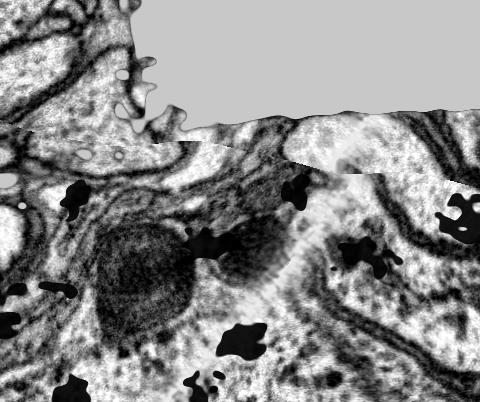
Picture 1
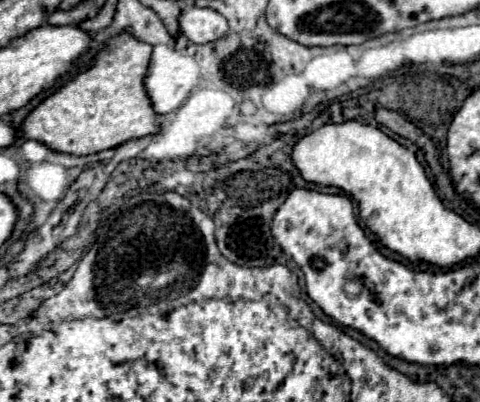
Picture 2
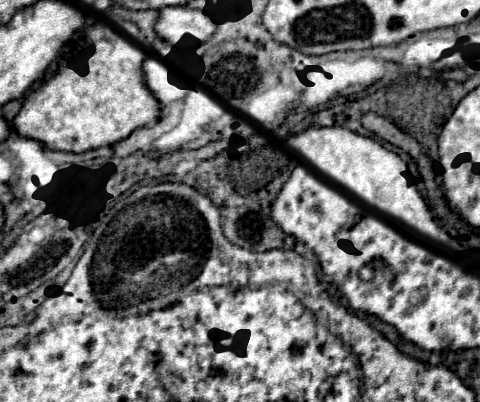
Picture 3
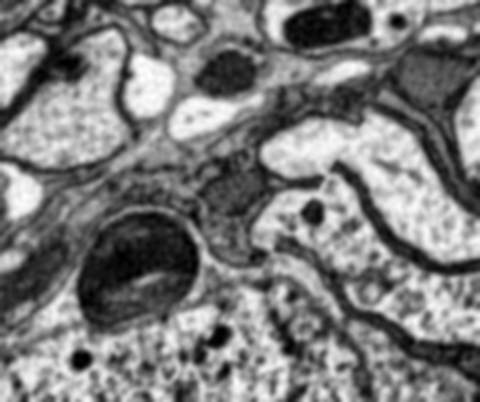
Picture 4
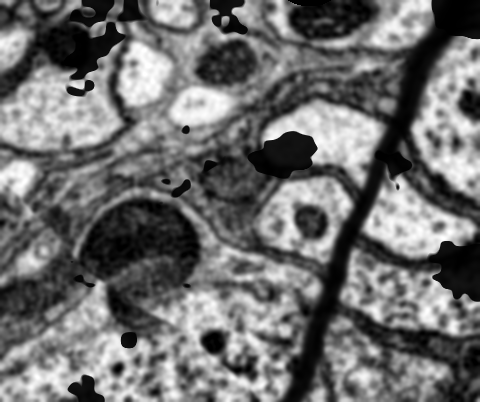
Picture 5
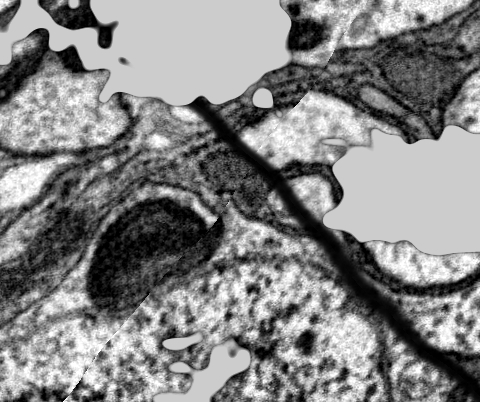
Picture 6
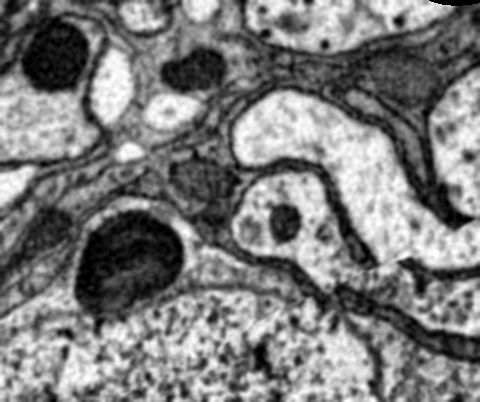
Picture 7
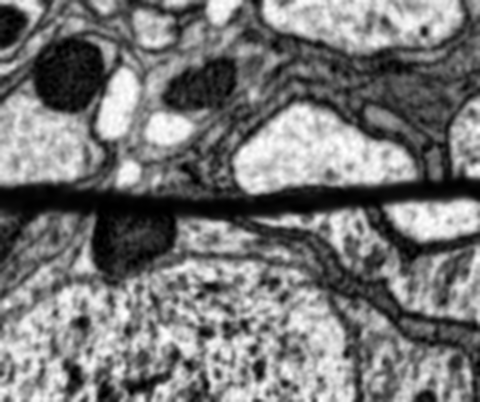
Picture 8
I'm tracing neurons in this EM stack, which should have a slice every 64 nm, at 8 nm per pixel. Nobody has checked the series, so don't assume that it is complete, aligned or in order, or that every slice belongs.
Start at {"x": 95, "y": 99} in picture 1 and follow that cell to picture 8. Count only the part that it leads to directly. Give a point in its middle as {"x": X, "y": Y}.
{"x": 46, "y": 126}

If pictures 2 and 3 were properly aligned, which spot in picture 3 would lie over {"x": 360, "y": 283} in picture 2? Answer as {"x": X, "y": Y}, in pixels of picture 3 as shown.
{"x": 379, "y": 267}

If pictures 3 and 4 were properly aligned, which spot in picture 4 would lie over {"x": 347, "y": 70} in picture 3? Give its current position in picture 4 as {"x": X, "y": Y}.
{"x": 348, "y": 69}

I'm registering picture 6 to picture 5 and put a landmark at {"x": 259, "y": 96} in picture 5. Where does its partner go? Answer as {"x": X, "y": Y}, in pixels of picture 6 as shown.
{"x": 237, "y": 117}

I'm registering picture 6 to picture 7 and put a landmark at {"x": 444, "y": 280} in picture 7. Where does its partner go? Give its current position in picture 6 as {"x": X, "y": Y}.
{"x": 417, "y": 296}

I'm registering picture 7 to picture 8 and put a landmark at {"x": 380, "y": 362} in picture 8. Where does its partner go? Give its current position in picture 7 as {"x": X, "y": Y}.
{"x": 406, "y": 372}

